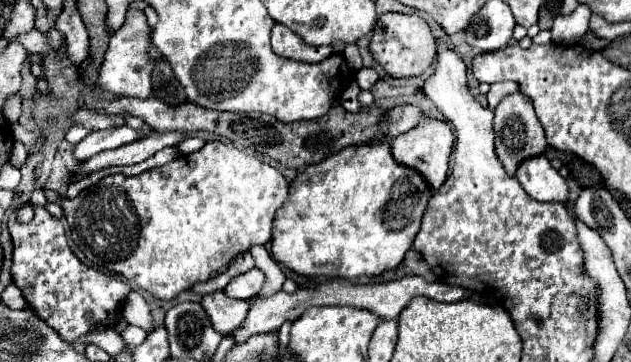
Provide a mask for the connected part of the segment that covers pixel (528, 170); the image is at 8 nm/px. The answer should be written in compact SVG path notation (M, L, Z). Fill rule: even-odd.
M540 155L538 159L528 159L518 167L516 179L522 183L524 191L534 197L536 201L556 201L556 203L568 203L568 183L566 179L550 165L550 161Z

